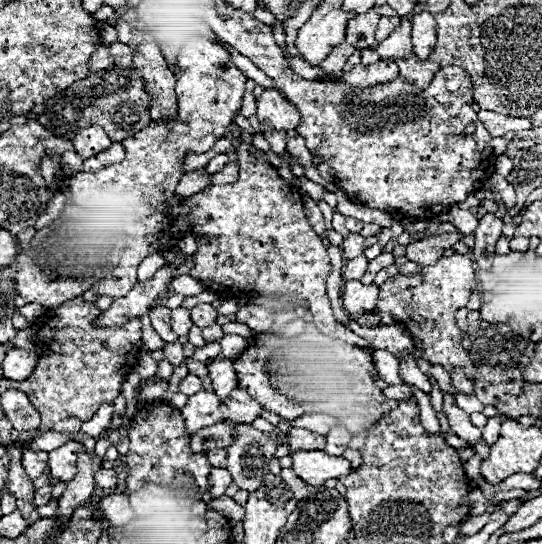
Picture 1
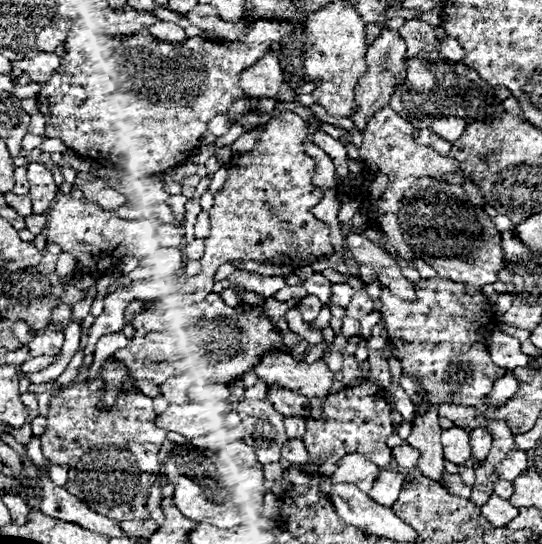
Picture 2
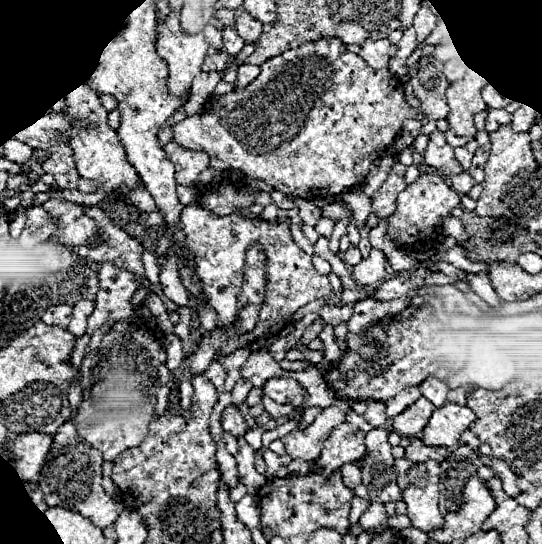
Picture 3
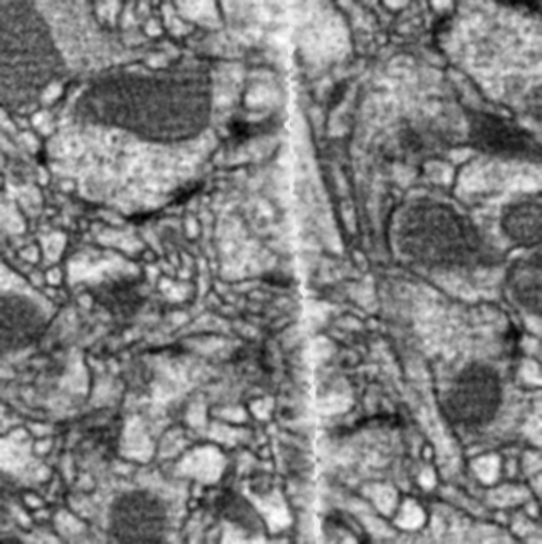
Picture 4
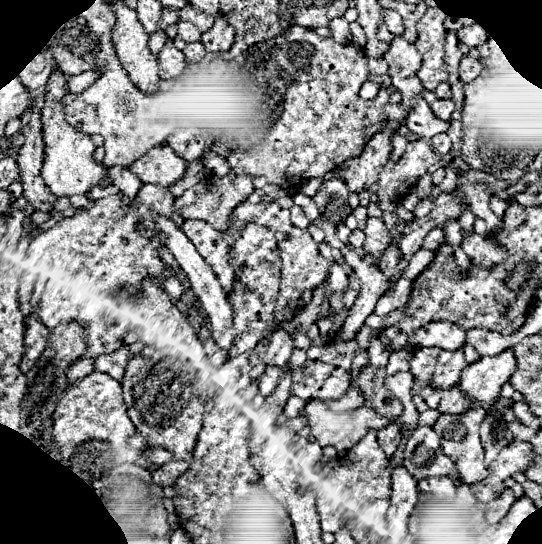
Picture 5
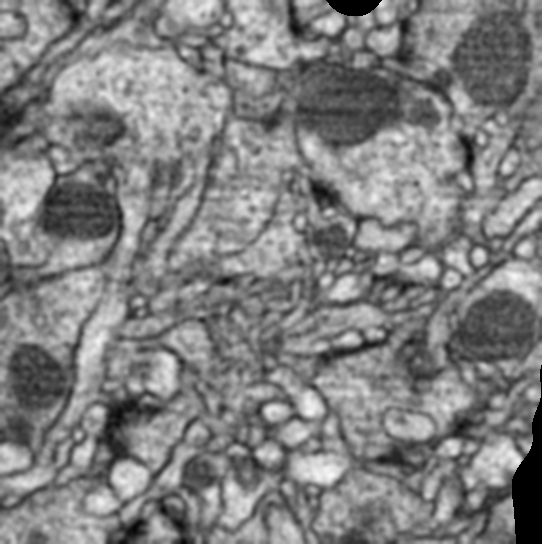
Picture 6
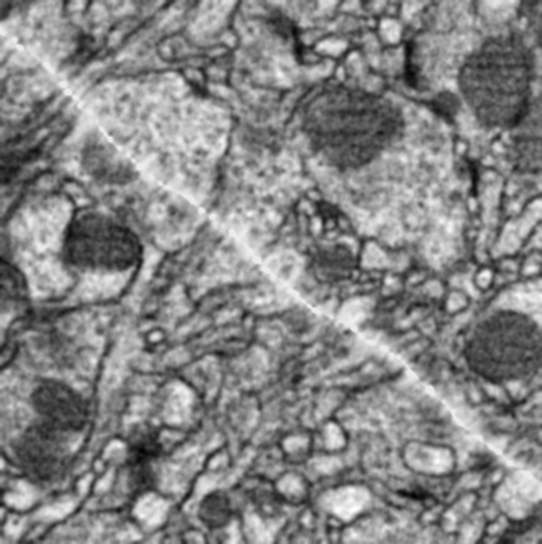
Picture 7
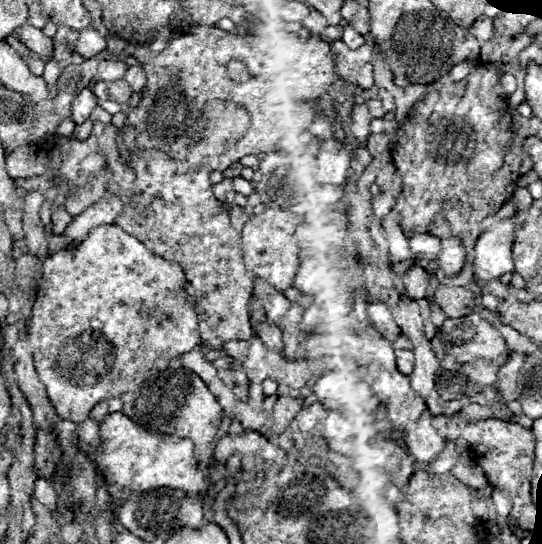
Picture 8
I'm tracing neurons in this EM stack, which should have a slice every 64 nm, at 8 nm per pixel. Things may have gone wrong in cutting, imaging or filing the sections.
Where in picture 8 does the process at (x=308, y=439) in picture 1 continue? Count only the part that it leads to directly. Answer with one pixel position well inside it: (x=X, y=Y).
(x=453, y=253)

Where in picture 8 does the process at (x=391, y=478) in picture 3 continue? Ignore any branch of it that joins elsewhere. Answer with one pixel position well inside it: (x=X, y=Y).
(x=455, y=381)

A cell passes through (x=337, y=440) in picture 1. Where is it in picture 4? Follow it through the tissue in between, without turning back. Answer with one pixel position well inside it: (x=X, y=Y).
(x=196, y=417)

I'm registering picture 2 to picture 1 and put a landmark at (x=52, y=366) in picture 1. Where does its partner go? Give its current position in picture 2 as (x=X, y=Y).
(x=470, y=349)

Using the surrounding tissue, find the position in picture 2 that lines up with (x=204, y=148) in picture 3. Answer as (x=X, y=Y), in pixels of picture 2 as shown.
(x=239, y=68)

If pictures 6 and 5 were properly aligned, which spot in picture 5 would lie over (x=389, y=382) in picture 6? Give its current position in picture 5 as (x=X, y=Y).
(x=477, y=259)

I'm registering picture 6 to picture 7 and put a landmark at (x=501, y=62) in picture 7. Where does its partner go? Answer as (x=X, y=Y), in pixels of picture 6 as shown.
(x=497, y=42)

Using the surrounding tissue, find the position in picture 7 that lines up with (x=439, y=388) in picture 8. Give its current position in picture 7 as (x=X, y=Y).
(x=206, y=502)

